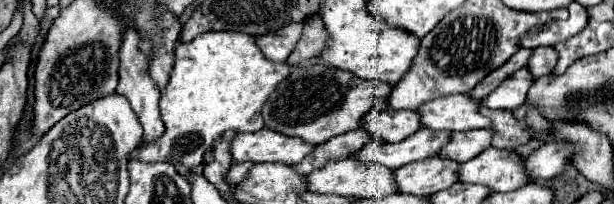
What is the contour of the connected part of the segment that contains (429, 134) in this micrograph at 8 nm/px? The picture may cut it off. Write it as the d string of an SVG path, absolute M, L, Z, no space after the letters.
M420 129L408 139L400 143L368 143L362 147L354 157L360 161L372 161L372 163L382 163L386 167L398 169L406 163L426 159L432 155L438 155L438 151L450 141L450 133L438 133L438 131L426 131Z

